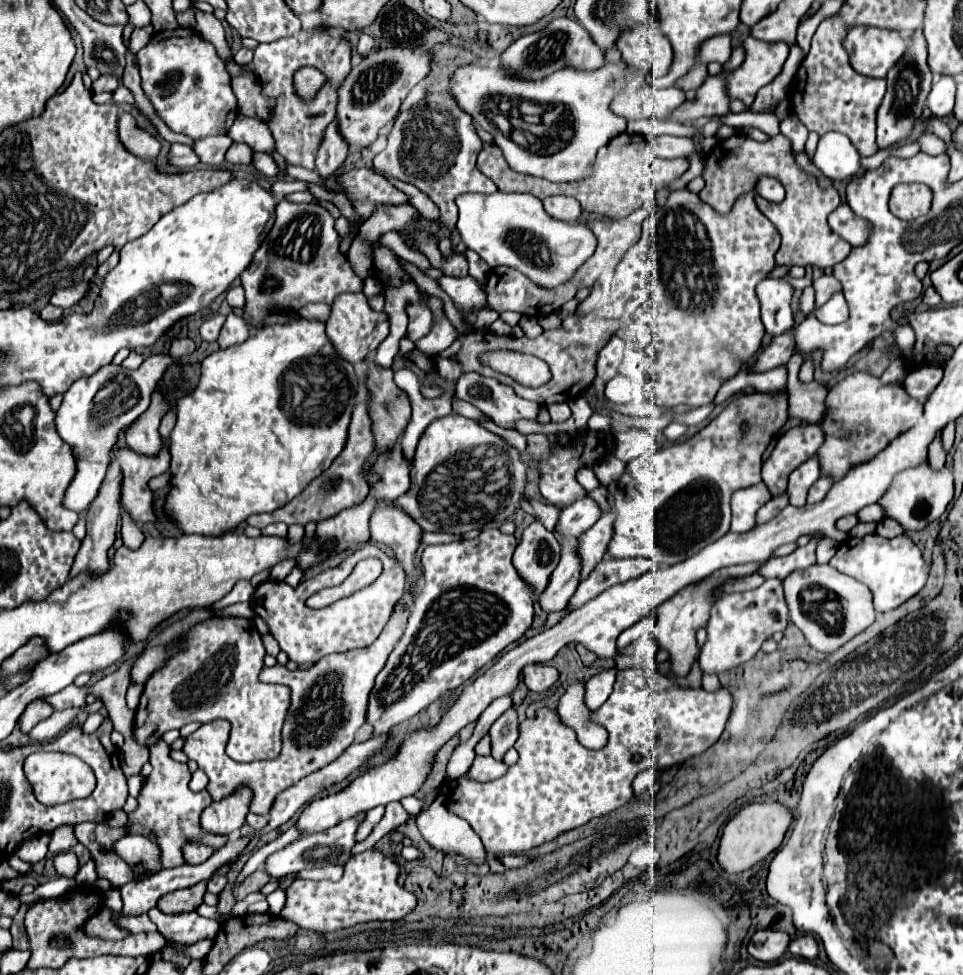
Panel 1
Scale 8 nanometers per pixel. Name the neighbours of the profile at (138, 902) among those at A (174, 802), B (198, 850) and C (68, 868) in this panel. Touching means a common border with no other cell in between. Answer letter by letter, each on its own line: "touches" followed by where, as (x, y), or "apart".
A: touches (173, 866)
B: touches (199, 862)
C: apart

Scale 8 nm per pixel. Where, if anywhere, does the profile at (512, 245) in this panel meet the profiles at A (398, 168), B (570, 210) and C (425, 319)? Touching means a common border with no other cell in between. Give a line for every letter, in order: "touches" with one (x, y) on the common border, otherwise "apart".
A: touches (466, 193)
B: touches (554, 217)
C: apart

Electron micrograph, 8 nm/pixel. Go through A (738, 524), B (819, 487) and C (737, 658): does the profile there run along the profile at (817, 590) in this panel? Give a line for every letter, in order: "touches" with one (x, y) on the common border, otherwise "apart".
A: apart
B: apart
C: touches (785, 600)

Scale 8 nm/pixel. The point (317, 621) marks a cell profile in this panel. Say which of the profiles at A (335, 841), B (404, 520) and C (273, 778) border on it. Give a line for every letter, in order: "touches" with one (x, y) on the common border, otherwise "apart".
A: apart
B: touches (402, 568)
C: touches (356, 647)

